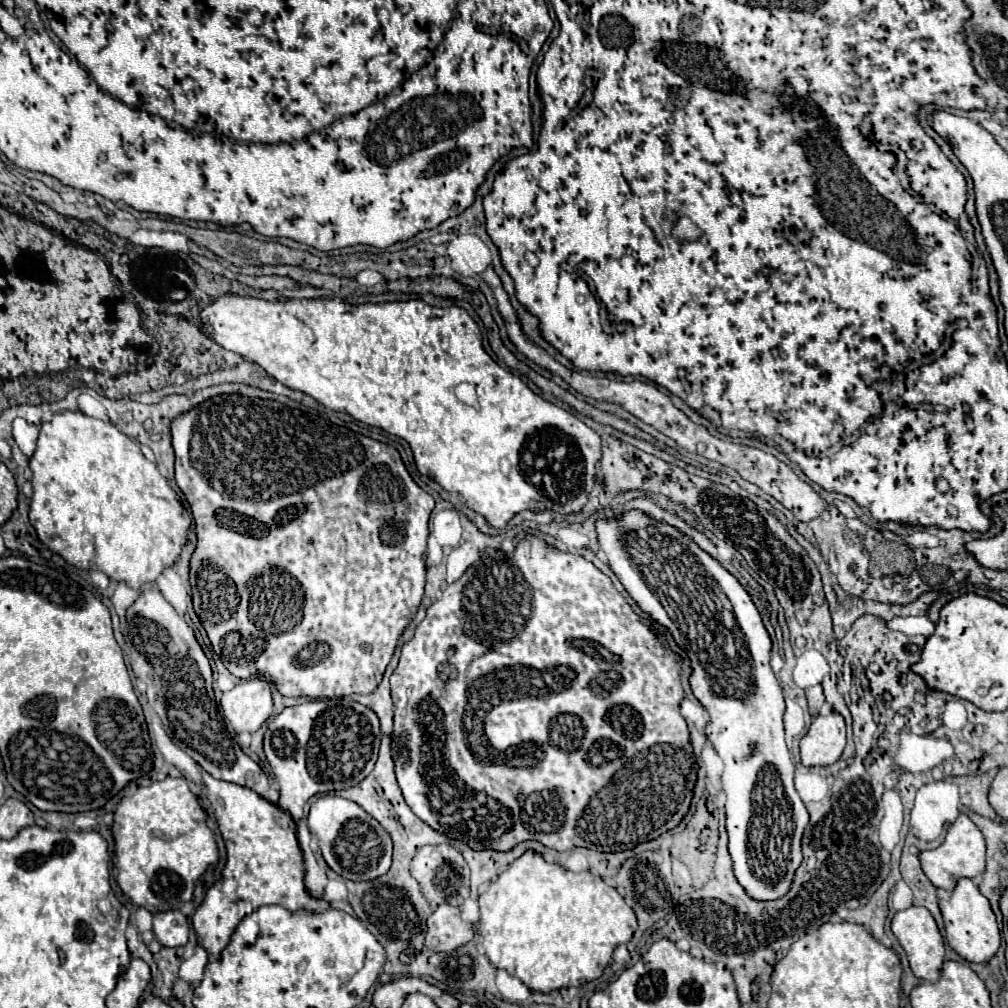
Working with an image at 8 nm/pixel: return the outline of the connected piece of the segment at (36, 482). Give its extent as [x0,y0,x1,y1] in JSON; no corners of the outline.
[30,412,192,588]

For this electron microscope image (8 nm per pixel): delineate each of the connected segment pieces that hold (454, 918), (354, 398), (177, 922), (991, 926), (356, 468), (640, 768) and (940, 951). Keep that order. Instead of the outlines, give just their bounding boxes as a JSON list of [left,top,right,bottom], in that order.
[[424,904,474,952],[200,294,602,530],[154,910,188,946],[940,878,1000,962],[172,394,434,698],[390,536,698,852],[890,906,944,982]]

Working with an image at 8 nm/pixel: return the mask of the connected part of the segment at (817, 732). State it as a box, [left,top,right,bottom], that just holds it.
[800,712,846,766]

